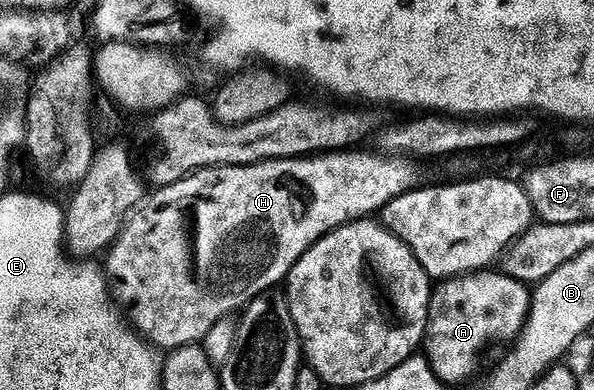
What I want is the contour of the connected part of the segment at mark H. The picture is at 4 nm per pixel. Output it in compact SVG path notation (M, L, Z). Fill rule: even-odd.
M329 151L324 155L310 155L304 159L288 157L282 161L260 161L254 165L219 165L208 169L201 169L185 177L181 182L174 185L158 188L157 193L150 192L145 200L137 206L124 222L124 228L117 239L107 249L109 258L103 261L103 272L111 286L111 296L118 306L123 310L130 326L137 331L149 343L161 351L172 351L181 349L185 345L195 345L204 342L204 337L220 323L224 317L232 313L240 314L244 305L249 305L260 293L269 293L276 290L289 276L289 272L295 267L295 263L306 253L316 241L327 236L338 229L341 225L347 225L351 221L372 218L380 214L387 203L391 203L399 195L410 193L412 189L418 188L417 169L412 160L407 157L386 157L376 151L370 153L357 153L361 151ZM269 253L269 281L209 281L209 273L221 273L221 265L233 265L233 257L241 261L253 261L253 269L245 269L245 273L265 273L257 261Z

